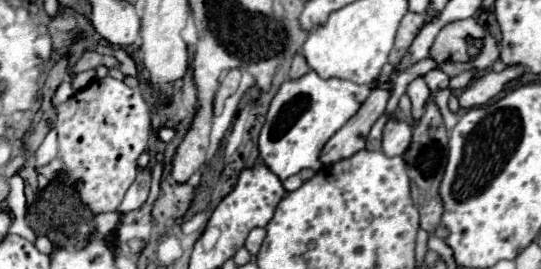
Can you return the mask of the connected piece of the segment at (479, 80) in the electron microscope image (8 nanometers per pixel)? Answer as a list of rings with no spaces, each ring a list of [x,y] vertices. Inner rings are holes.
[[[508,65],[502,73],[484,73],[480,77],[476,77],[476,81],[472,85],[468,85],[460,95],[458,95],[458,103],[462,109],[472,109],[472,107],[482,107],[486,105],[494,95],[498,95],[504,85],[516,77],[520,77],[524,73],[522,65]]]

